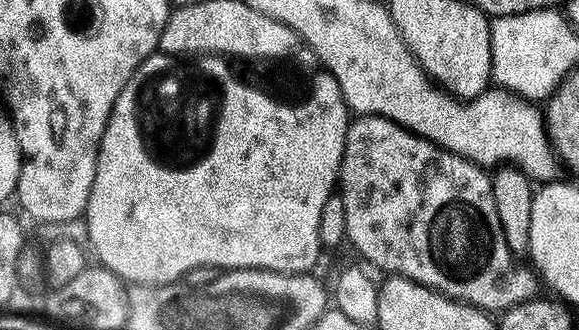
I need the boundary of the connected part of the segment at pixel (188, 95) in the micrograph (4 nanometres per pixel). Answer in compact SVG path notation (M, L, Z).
M168 55L168 56L165 56L165 57L164 57L164 58L163 58L163 59L162 59L162 60L164 60L164 61L163 61L163 63L158 63L158 64L156 64L156 65L155 65L155 66L154 66L154 64L155 64L155 63L156 63L156 61L155 61L155 58L154 58L154 57L153 57L153 56L151 56L151 57L149 57L149 58L148 58L148 59L144 59L144 63L140 63L140 67L136 67L136 71L135 71L135 72L134 72L134 74L133 74L133 75L132 75L132 79L128 79L128 83L127 83L127 84L126 84L126 86L125 86L125 87L124 87L124 91L120 91L120 95L119 95L119 96L118 96L118 98L117 98L117 99L116 99L116 103L115 103L115 104L114 104L114 106L113 106L113 107L112 107L112 115L111 115L111 116L110 116L110 118L109 118L109 119L108 119L108 123L107 123L107 124L106 124L106 126L105 126L105 127L104 127L104 135L103 135L103 136L102 136L102 138L101 138L101 139L100 139L100 143L99 143L99 144L98 144L98 162L97 162L97 163L96 163L96 175L95 175L95 176L94 176L94 178L93 178L93 179L92 179L92 187L91 187L91 188L90 188L90 194L89 194L89 195L88 195L88 203L87 203L87 204L86 204L86 211L85 211L85 214L84 214L84 220L85 220L85 223L86 223L86 225L87 225L87 235L88 235L88 237L89 237L89 242L88 242L88 245L89 245L89 248L90 248L90 249L91 249L91 247L92 247L92 248L94 248L94 253L95 253L95 255L96 255L96 256L98 256L98 257L95 257L95 258L96 258L96 261L97 261L97 264L99 264L99 265L101 265L101 266L102 266L102 268L103 268L103 269L111 269L111 270L112 270L112 272L113 272L113 273L114 273L114 274L115 274L115 275L116 275L116 276L117 276L117 277L121 277L121 278L122 278L122 280L123 280L123 282L126 282L126 283L129 283L129 284L130 284L130 285L131 285L131 286L135 286L135 285L173 285L173 284L175 284L175 283L178 283L178 282L181 282L181 281L182 281L182 280L183 280L183 278L185 278L185 276L186 276L186 274L187 274L187 273L191 273L191 272L192 272L192 270L194 270L194 269L195 269L195 268L196 268L196 267L204 267L204 266L205 266L205 265L210 265L210 266L211 266L211 267L212 267L212 268L213 268L213 269L216 269L216 270L219 270L219 271L229 271L229 270L232 270L232 269L271 269L271 271L273 271L273 272L274 272L274 273L310 273L310 272L311 272L311 270L313 270L313 268L312 268L312 267L313 267L313 265L314 265L314 264L316 264L316 263L317 263L317 261L318 261L318 253L319 253L319 254L320 254L320 246L319 246L319 243L318 243L318 232L319 232L319 231L320 231L320 211L324 211L324 203L328 203L328 199L329 199L329 198L330 198L330 196L332 196L332 194L333 194L333 193L334 193L334 192L335 192L335 189L336 189L336 186L337 186L337 184L338 184L338 168L339 168L339 167L341 167L341 166L342 166L342 156L343 156L343 155L344 155L344 147L345 147L345 146L346 146L346 126L347 126L347 124L348 124L348 110L347 110L347 108L346 108L346 100L345 100L345 99L344 99L344 95L343 95L343 94L342 94L342 92L341 92L341 91L340 91L340 83L336 83L336 79L335 79L335 78L334 78L334 76L333 76L333 75L331 75L331 74L330 74L330 73L328 73L328 72L325 72L325 71L319 71L319 73L318 73L318 74L316 74L316 75L315 75L315 77L314 77L314 82L312 82L312 83L311 83L311 85L310 85L310 97L306 97L306 96L303 96L303 97L302 97L302 98L301 98L301 101L300 101L300 104L299 104L299 105L298 105L298 106L297 106L297 107L296 107L296 108L295 108L295 109L282 109L282 105L274 105L274 100L272 100L272 98L270 98L270 94L269 94L269 92L266 92L266 91L263 91L263 90L262 90L262 93L261 93L261 91L260 91L260 90L258 90L258 89L254 89L254 85L253 85L253 84L250 84L250 83L247 83L247 84L246 84L246 85L245 85L245 87L244 87L244 88L243 88L243 89L238 89L238 93L230 93L230 101L226 101L226 113L224 113L224 114L223 114L223 117L222 117L222 129L218 129L218 141L217 141L217 144L216 144L216 145L214 145L214 147L213 147L213 152L212 152L212 153L210 153L210 161L206 161L206 165L197 165L197 166L196 166L196 167L195 167L195 169L190 169L190 173L166 173L166 169L154 169L154 165L150 165L150 161L149 161L149 160L147 160L147 157L146 157L146 155L145 155L145 153L142 153L142 149L138 149L138 133L134 133L134 117L130 117L130 109L134 109L134 85L138 85L138 81L142 81L142 83L140 83L140 85L138 85L138 87L136 87L136 91L144 91L144 93L146 93L146 95L148 95L148 97L150 97L150 99L152 99L152 101L154 101L154 102L155 102L155 103L160 103L160 99L162 99L162 95L176 95L176 99L172 99L172 103L174 103L174 105L176 105L176 109L180 109L180 113L188 113L188 115L189 115L189 116L190 116L190 120L191 120L191 122L193 122L193 124L194 124L194 135L202 135L202 133L204 133L204 131L208 131L208 129L204 129L204 127L199 127L199 124L200 124L200 119L196 119L196 111L198 111L198 109L202 109L202 107L210 107L210 105L220 105L220 87L218 87L218 81L214 81L214 79L212 79L212 77L210 77L210 75L208 75L208 73L206 73L206 71L204 71L204 69L202 69L202 67L198 67L198 62L197 62L197 63L188 63L188 55L186 55L186 67L178 67L178 65L176 65L176 57L172 57L172 56L169 56L169 55Z

